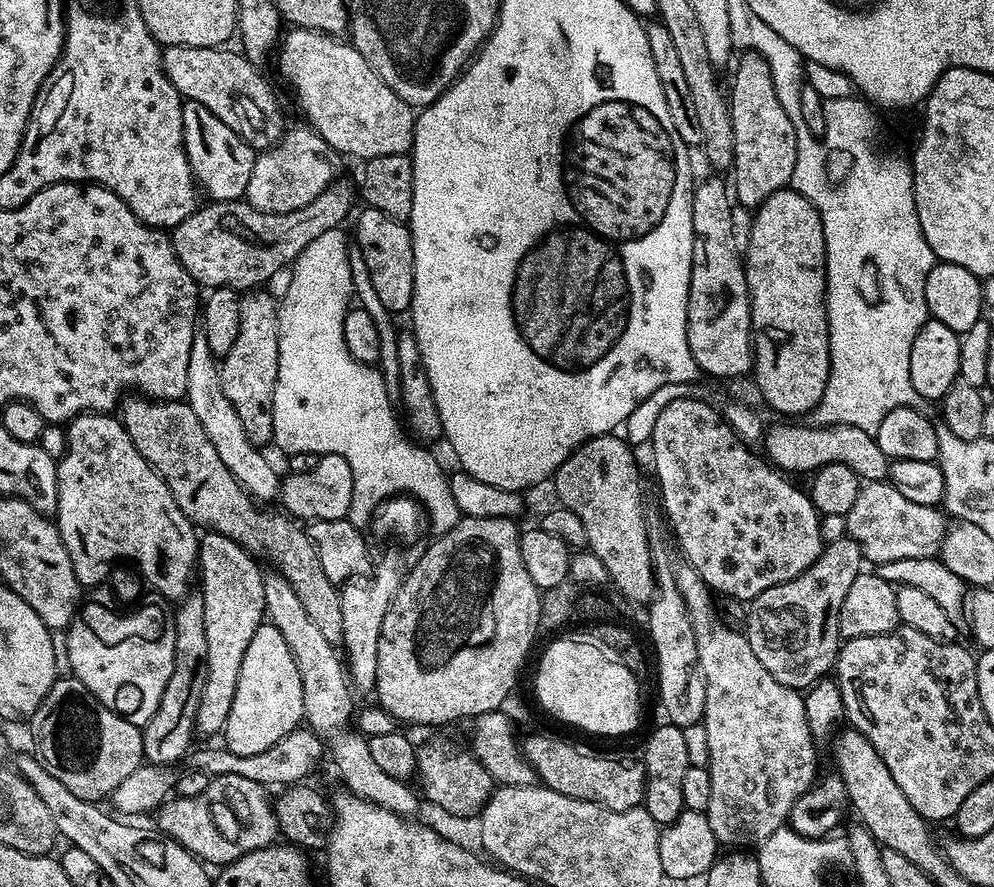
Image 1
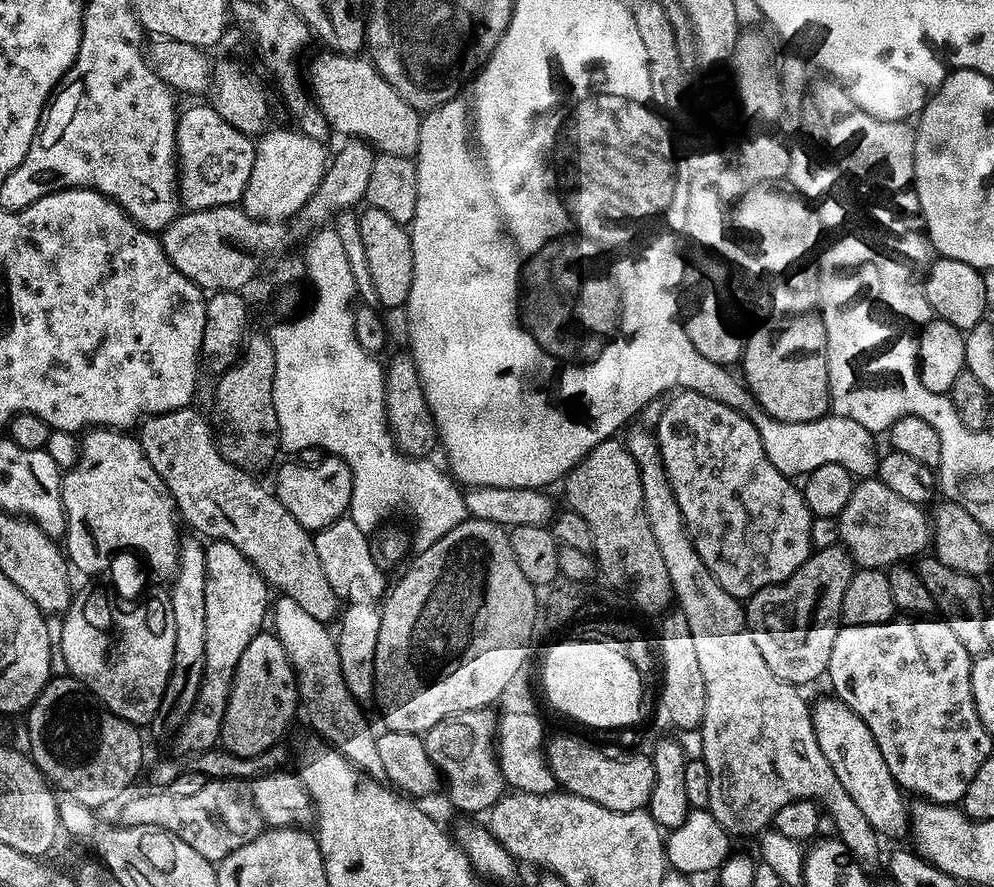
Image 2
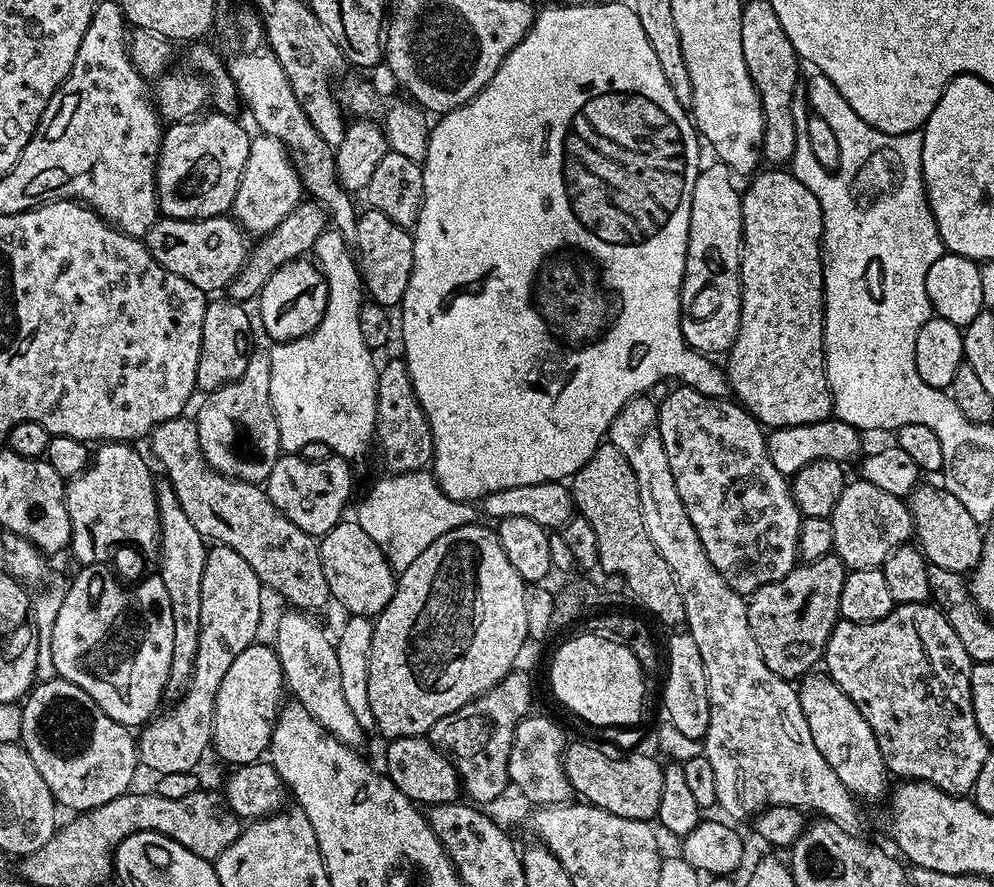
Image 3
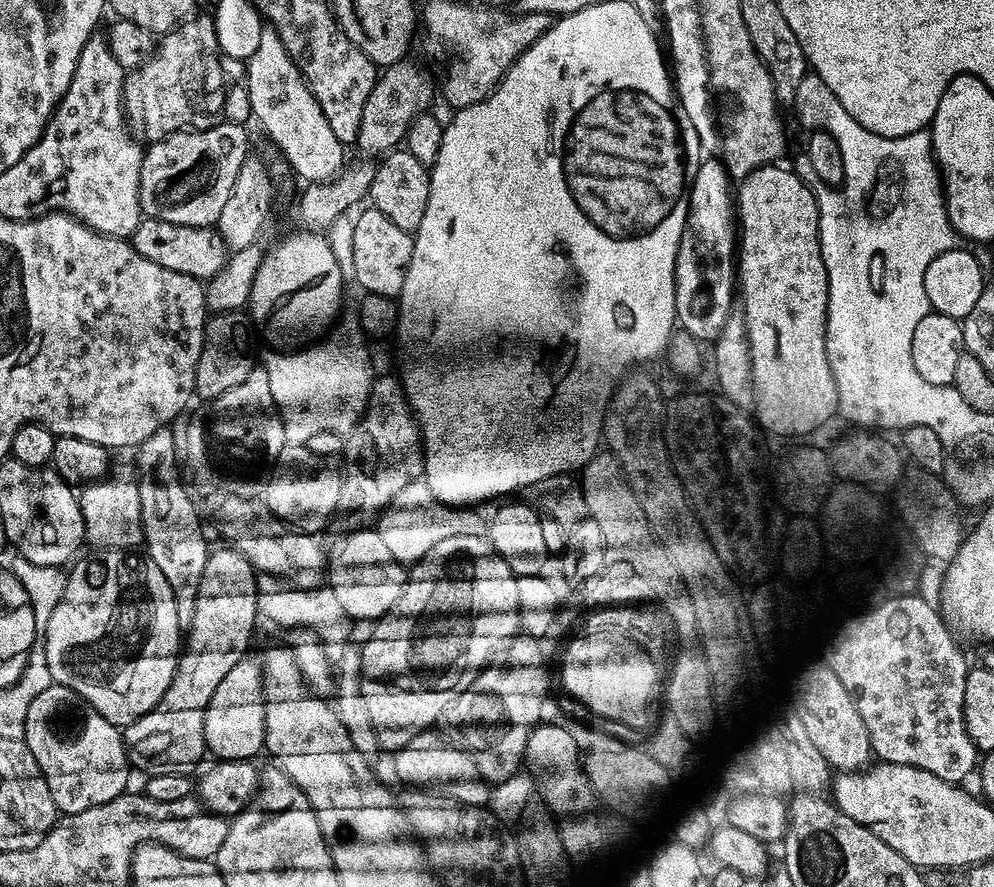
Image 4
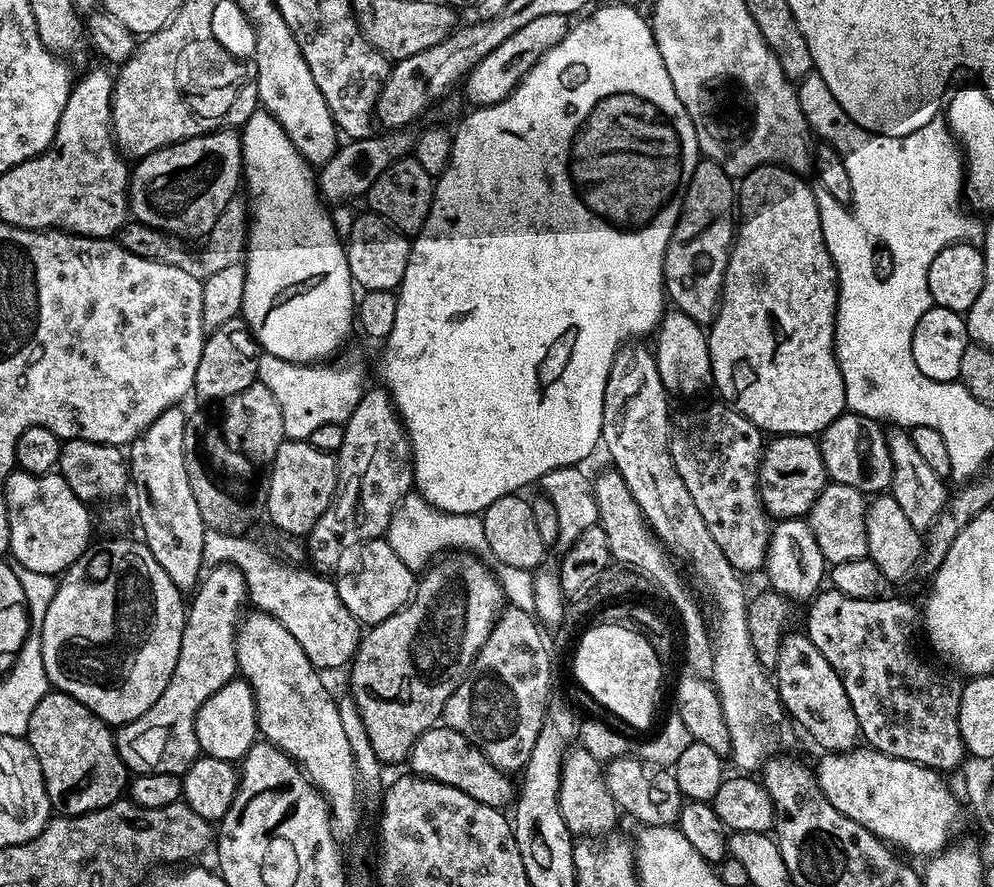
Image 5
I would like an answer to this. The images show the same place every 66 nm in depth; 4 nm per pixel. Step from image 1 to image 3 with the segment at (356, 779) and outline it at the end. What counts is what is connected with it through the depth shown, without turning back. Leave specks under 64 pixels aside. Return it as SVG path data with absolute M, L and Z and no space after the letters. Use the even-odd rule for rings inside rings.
M288 610L276 624L274 647L282 662L287 691L296 695L293 696L295 703L302 705L327 732L334 734L346 746L359 749L366 730L358 726L358 718L354 718L343 694L333 637L328 637L312 619L311 615L303 611Z

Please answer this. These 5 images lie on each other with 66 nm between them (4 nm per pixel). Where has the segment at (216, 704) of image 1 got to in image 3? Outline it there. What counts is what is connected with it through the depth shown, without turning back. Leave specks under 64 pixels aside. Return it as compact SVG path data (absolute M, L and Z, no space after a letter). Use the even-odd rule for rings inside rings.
M225 544L208 548L206 566L202 570L202 630L198 634L194 678L187 694L175 701L165 716L157 715L139 733L138 760L143 767L145 764L160 776L191 772L197 767L195 764L210 752L214 708L222 678L226 678L230 662L234 662L246 646L257 643L260 615L264 612L263 594L258 574L250 570L250 562L246 562L238 550L230 550Z

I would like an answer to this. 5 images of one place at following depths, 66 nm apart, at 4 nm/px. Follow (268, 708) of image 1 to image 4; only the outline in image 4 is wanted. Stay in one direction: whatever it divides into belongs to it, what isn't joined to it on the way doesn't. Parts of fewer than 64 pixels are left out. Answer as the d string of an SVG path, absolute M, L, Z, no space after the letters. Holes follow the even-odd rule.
M245 658L240 660L222 683L214 690L214 698L204 711L204 746L212 752L217 761L222 760L252 760L264 748L264 731L266 730L266 710L264 709L264 670L259 659Z

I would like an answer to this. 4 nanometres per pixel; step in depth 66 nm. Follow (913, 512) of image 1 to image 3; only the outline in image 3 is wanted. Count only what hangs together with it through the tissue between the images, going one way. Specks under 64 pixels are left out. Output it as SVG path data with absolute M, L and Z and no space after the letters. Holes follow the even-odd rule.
M859 478L849 479L831 514L834 540L832 552L848 570L883 568L898 545L913 539L912 515L901 497Z

